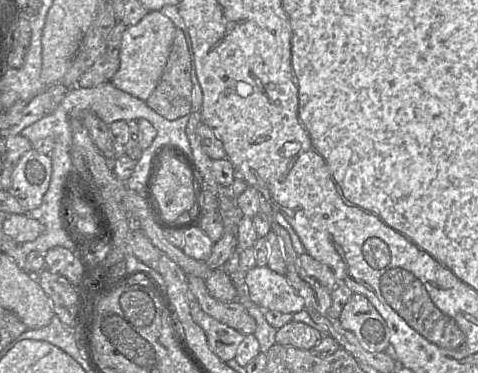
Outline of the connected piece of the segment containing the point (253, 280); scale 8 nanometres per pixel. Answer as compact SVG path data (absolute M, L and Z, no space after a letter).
M256 266L246 272L245 283L251 301L264 311L294 314L305 309L305 303L289 284L285 275Z

